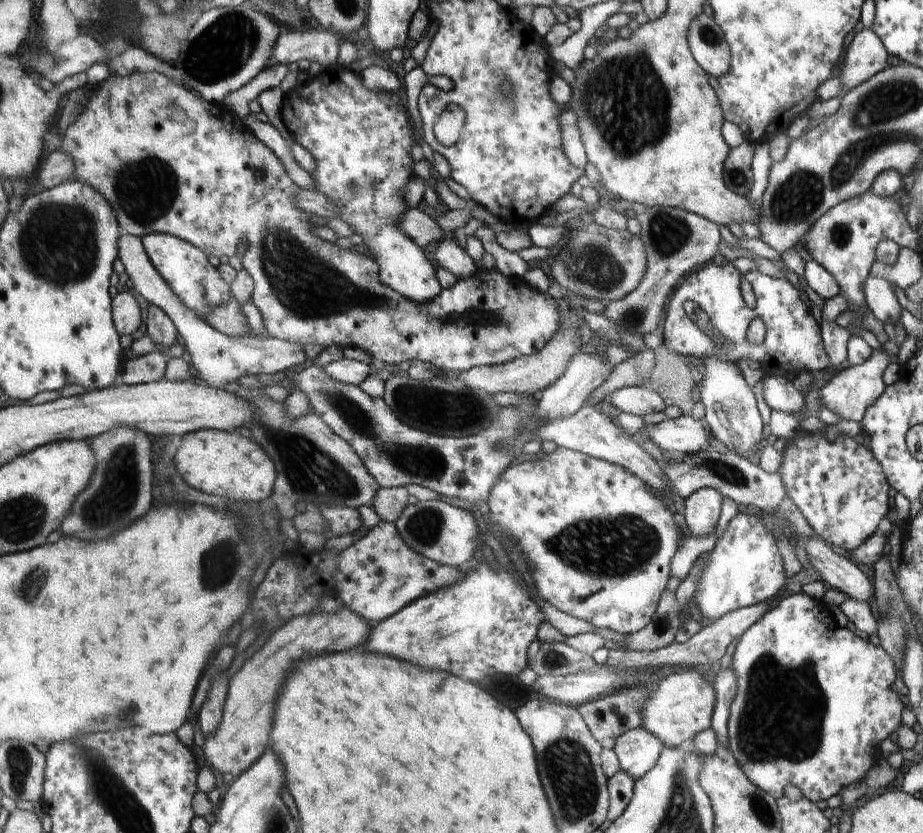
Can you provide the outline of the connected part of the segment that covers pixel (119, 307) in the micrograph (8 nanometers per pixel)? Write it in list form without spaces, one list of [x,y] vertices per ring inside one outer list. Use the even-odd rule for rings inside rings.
[[[126,288],[118,289],[113,300],[113,322],[122,336],[132,336],[142,324],[140,306],[129,291]]]

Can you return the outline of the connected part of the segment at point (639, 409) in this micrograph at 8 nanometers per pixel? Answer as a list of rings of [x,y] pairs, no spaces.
[[[647,386],[618,389],[610,394],[609,402],[622,412],[641,417],[651,412],[660,412],[666,408],[662,396]]]

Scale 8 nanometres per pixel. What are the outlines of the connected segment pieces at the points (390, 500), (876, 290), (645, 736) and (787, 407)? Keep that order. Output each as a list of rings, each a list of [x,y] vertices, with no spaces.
[[[378,487],[371,506],[381,521],[395,523],[401,512],[409,505],[409,494],[404,487],[382,488]]]
[[[868,275],[863,286],[863,295],[874,318],[882,324],[900,318],[902,308],[898,304],[892,285],[887,280]]]
[[[636,727],[618,735],[613,751],[617,754],[620,769],[636,782],[655,764],[665,744],[644,727]]]
[[[766,375],[764,382],[764,398],[766,404],[774,410],[794,413],[804,406],[804,394],[796,390],[792,380],[784,377]]]

